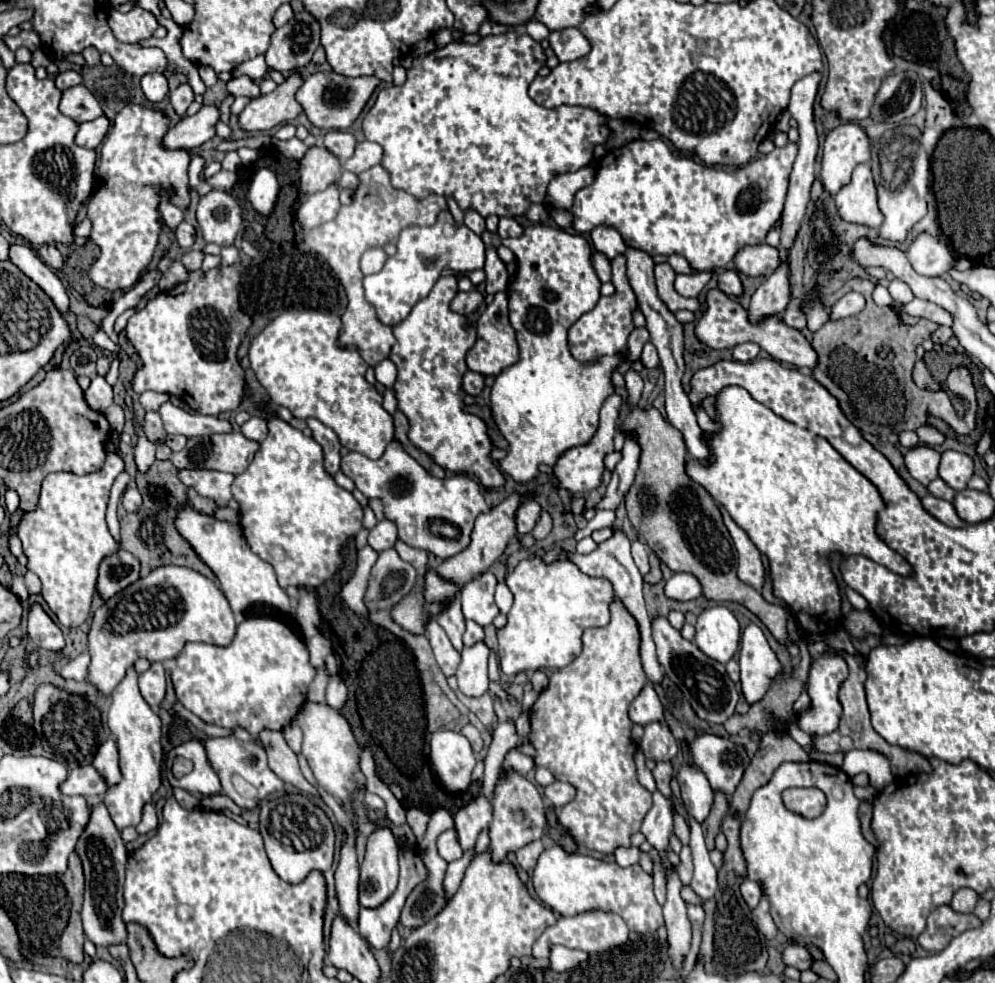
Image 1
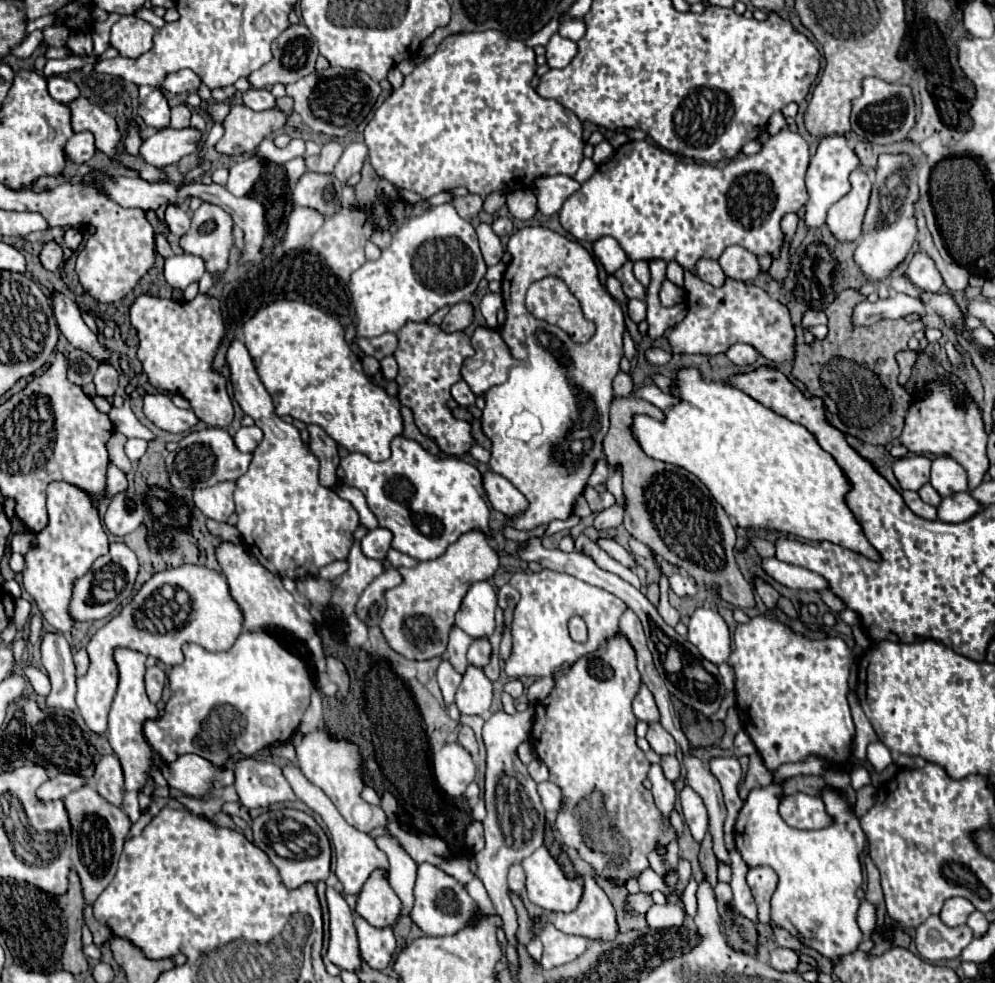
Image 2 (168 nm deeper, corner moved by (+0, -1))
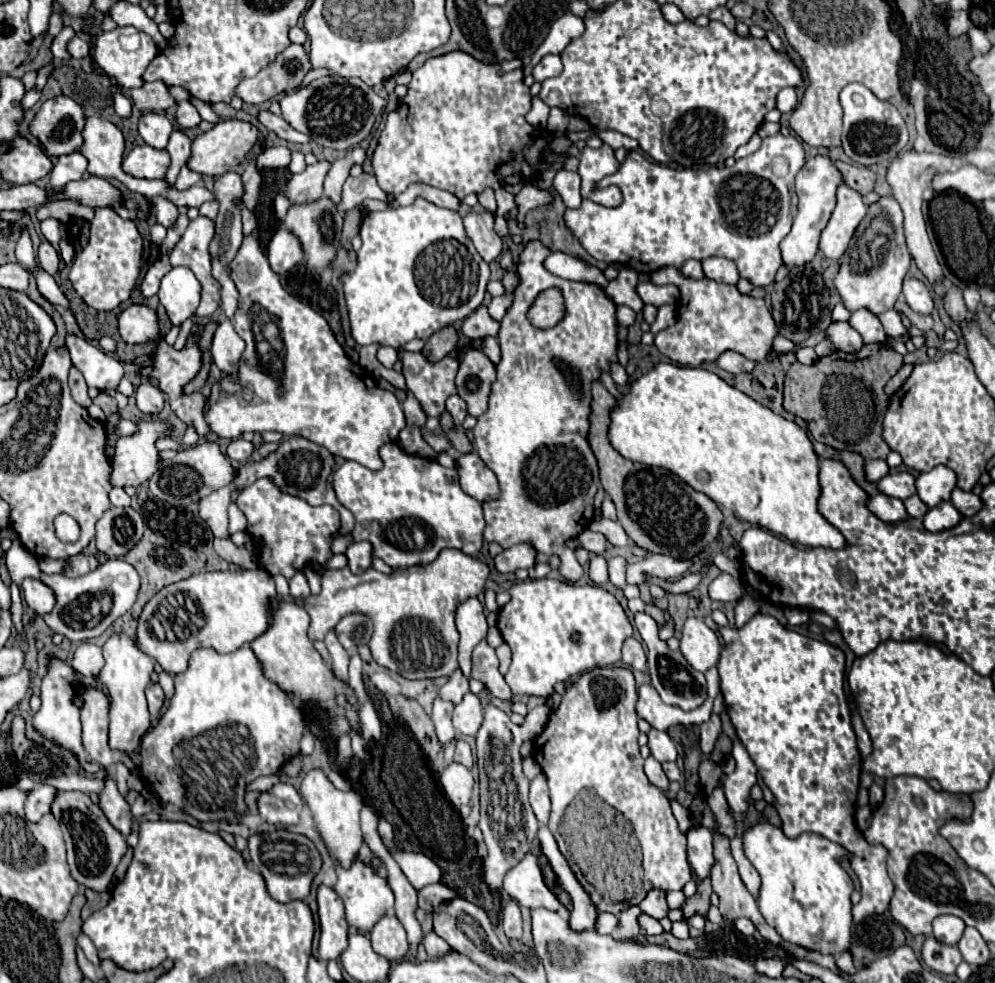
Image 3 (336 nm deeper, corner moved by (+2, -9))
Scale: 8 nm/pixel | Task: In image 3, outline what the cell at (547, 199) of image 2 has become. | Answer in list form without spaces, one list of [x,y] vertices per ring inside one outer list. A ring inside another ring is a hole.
[[[524,185],[520,193],[516,193],[514,201],[518,205],[520,213],[528,213],[530,209],[536,209],[540,205],[550,203],[550,193],[548,191],[540,191],[536,185]]]

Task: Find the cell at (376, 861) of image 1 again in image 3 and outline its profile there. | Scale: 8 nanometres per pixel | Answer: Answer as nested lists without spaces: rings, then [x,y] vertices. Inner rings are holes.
[[[386,915],[384,919],[380,919],[380,923],[376,923],[376,927],[370,933],[370,941],[374,951],[390,961],[402,959],[408,951],[406,931],[394,915]]]

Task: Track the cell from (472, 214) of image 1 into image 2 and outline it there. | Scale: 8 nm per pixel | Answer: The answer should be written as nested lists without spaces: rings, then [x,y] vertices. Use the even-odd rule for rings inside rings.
[[[466,195],[466,197],[456,197],[452,201],[454,209],[458,211],[458,215],[466,221],[472,221],[480,211],[482,211],[482,199],[478,195]]]

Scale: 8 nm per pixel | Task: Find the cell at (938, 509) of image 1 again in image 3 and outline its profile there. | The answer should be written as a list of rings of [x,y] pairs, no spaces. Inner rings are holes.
[[[868,495],[866,499],[866,507],[882,521],[886,523],[894,523],[894,521],[902,521],[908,519],[908,513],[904,511],[904,503],[900,499],[892,499],[888,495]]]

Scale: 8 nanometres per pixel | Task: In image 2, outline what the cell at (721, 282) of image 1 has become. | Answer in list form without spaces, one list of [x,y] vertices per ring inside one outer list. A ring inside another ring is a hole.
[[[700,259],[696,265],[696,275],[714,287],[722,287],[726,281],[722,267],[718,265],[718,261],[712,261],[712,259]]]

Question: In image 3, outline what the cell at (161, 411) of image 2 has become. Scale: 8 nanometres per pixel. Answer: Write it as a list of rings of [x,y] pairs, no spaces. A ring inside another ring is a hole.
[[[144,381],[136,387],[136,405],[142,413],[156,415],[164,407],[164,393],[156,385]]]

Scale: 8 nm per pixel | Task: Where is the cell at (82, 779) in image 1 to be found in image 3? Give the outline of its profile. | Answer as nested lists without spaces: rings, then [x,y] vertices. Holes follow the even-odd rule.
[[[40,785],[40,787],[32,789],[28,793],[26,805],[24,805],[26,819],[32,823],[38,823],[42,819],[42,815],[50,813],[50,805],[52,805],[54,795],[56,795],[56,789],[50,785]]]

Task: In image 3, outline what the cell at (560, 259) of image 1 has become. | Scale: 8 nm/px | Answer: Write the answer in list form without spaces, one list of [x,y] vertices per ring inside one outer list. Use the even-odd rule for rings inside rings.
[[[530,241],[524,245],[524,251],[518,261],[520,285],[514,291],[514,303],[506,317],[500,323],[500,349],[502,361],[496,369],[498,377],[492,385],[488,411],[478,417],[474,433],[474,451],[480,459],[496,473],[500,483],[500,495],[492,501],[484,501],[484,541],[498,543],[502,549],[510,549],[520,543],[530,543],[536,553],[558,555],[560,557],[560,575],[564,581],[578,581],[584,573],[580,563],[574,557],[574,551],[566,547],[568,539],[578,537],[594,517],[594,495],[600,487],[598,463],[588,447],[588,407],[592,401],[590,383],[600,377],[602,369],[608,369],[608,363],[616,359],[618,347],[618,325],[616,325],[616,305],[604,295],[604,289],[590,283],[566,281],[544,267],[544,259],[550,255],[550,249],[540,241]],[[558,287],[564,297],[564,319],[550,327],[534,327],[526,313],[532,301],[546,289]]]

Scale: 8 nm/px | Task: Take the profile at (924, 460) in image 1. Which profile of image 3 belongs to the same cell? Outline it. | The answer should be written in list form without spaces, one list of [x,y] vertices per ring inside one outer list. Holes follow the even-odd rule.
[[[898,471],[898,473],[888,473],[886,477],[882,477],[876,487],[880,493],[888,495],[888,497],[896,497],[900,501],[908,499],[910,495],[916,493],[916,485],[914,485],[916,477],[908,471]]]

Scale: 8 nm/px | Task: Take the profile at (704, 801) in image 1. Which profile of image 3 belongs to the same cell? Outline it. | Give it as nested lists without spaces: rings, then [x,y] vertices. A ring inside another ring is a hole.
[[[692,827],[688,831],[688,863],[698,875],[698,879],[710,877],[710,869],[714,865],[714,849],[712,849],[712,833],[704,827]]]

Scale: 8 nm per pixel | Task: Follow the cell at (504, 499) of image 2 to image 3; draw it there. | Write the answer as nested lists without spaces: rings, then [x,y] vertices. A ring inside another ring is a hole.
[[[464,453],[456,459],[456,469],[460,477],[460,487],[470,497],[484,501],[496,495],[496,475],[486,467],[486,463],[474,453]]]

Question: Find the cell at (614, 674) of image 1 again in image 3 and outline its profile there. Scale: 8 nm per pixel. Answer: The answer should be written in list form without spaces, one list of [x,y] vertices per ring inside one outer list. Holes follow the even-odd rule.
[[[598,667],[592,671],[586,671],[578,677],[578,681],[570,683],[566,687],[566,693],[562,697],[562,703],[556,711],[550,713],[546,729],[536,737],[534,741],[534,759],[542,767],[548,787],[550,787],[550,801],[552,801],[552,811],[550,811],[550,821],[548,827],[553,834],[558,847],[565,857],[572,859],[572,853],[568,851],[568,845],[564,837],[560,835],[560,819],[568,807],[568,801],[572,801],[582,789],[592,789],[604,799],[608,805],[616,807],[616,811],[628,815],[628,819],[634,825],[636,835],[640,835],[640,845],[644,849],[644,887],[642,893],[638,893],[630,903],[608,903],[598,891],[592,891],[592,887],[584,887],[586,893],[590,895],[596,911],[608,911],[608,913],[620,913],[628,909],[628,905],[638,905],[650,889],[662,889],[664,893],[682,889],[690,879],[690,865],[686,861],[686,837],[680,833],[676,817],[672,815],[670,799],[668,793],[662,791],[660,787],[652,787],[648,781],[642,765],[644,759],[638,749],[638,715],[636,715],[636,685],[634,685],[634,675],[626,667]]]

